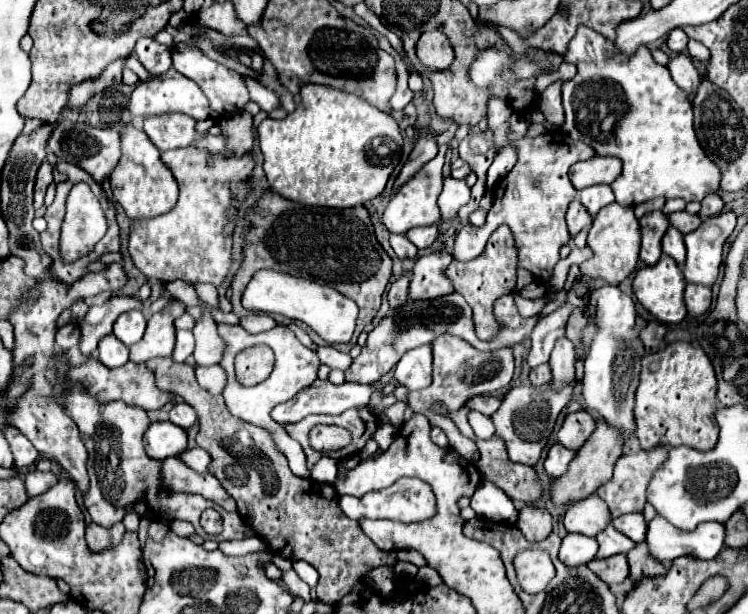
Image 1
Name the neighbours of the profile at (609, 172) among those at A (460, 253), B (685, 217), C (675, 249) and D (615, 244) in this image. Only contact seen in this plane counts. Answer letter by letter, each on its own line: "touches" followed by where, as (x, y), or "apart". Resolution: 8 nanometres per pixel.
A: touches (569, 170)
B: apart
C: apart
D: apart

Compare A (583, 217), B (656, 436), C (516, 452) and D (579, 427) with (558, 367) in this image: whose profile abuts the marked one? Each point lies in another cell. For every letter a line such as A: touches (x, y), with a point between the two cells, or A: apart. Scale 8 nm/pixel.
A: apart
B: apart
C: touches (564, 387)
D: apart

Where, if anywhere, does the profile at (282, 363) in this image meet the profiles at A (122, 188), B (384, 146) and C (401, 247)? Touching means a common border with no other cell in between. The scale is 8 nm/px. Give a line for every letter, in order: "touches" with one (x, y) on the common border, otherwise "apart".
A: apart
B: apart
C: apart

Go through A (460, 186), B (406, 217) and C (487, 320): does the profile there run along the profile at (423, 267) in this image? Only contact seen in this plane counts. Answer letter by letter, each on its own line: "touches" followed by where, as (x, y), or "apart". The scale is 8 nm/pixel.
A: apart
B: apart
C: touches (448, 277)

